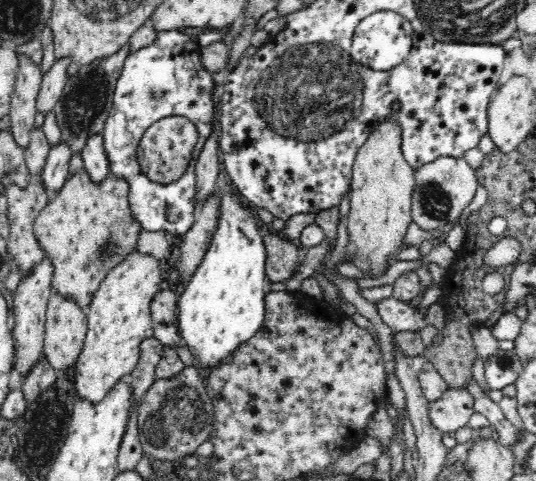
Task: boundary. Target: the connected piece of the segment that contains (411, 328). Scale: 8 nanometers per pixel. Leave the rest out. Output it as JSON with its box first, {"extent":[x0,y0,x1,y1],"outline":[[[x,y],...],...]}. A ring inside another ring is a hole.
{"extent":[376,297,427,332],"outline":[[[393,297],[381,299],[376,306],[384,323],[395,332],[421,332],[427,326],[423,308],[411,308]]]}

